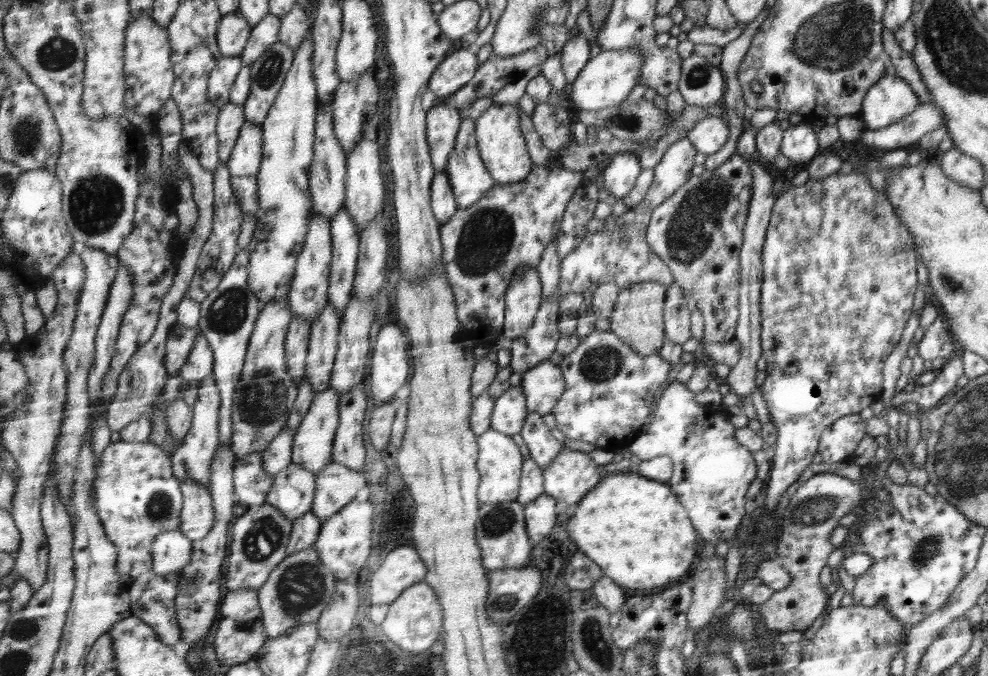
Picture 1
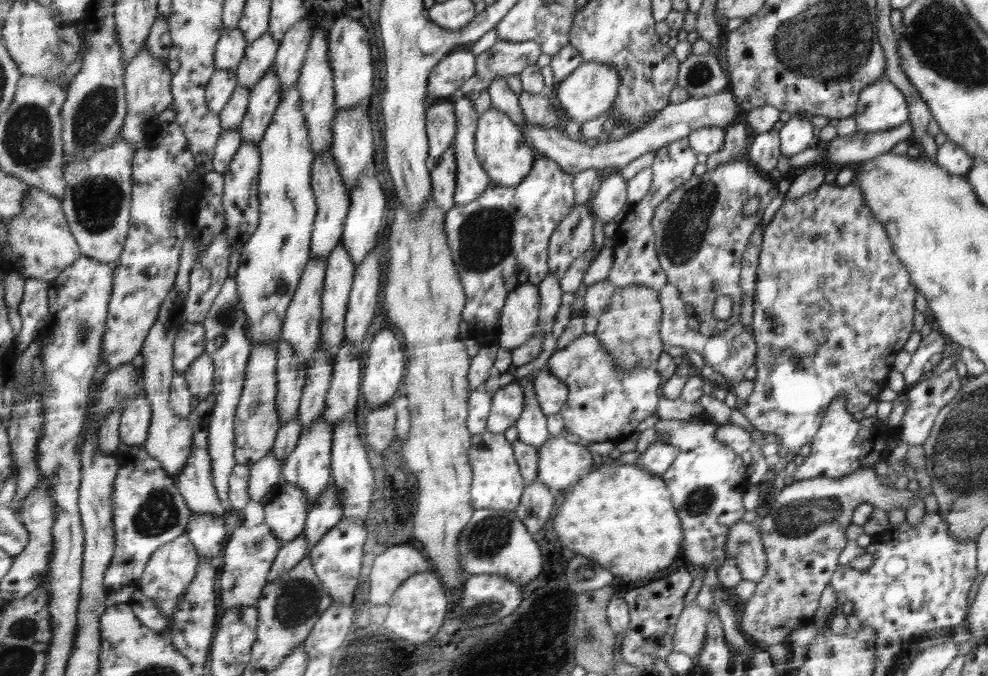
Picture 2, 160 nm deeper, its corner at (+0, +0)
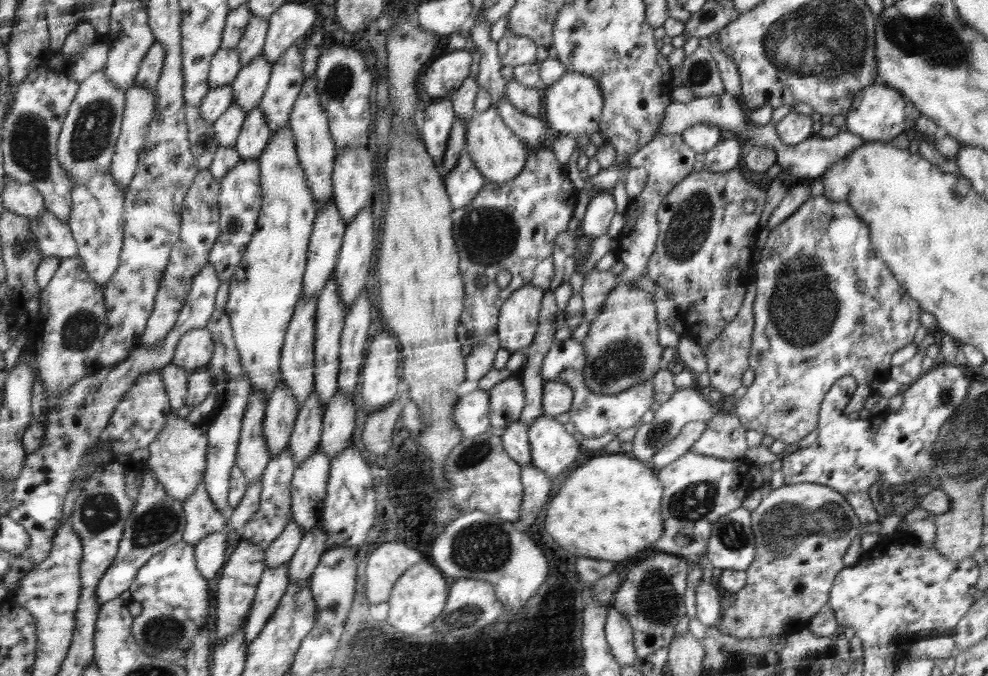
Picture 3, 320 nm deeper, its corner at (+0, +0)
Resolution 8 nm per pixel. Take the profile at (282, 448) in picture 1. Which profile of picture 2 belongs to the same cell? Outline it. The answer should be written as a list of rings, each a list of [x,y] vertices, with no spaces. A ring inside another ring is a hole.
[[[272,452],[250,467],[248,496],[252,502],[261,502],[269,490],[282,478],[283,463]]]

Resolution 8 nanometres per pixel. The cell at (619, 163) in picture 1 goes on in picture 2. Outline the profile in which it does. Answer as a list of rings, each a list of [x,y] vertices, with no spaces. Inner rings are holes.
[[[621,167],[602,179],[589,210],[602,224],[614,221],[616,214],[626,205],[627,182],[628,180],[621,175]]]

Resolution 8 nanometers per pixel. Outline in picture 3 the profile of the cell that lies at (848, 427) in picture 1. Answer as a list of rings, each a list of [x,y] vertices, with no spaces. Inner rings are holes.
[[[937,362],[933,369],[902,390],[904,402],[898,410],[851,420],[845,415],[845,407],[856,392],[857,382],[853,376],[838,378],[821,404],[818,439],[807,448],[781,457],[785,484],[812,482],[835,487],[855,507],[860,522],[865,525],[879,522],[881,516],[873,501],[879,490],[878,481],[883,478],[887,490],[905,491],[910,483],[935,468],[935,442],[940,427],[964,403],[970,385],[958,366]]]

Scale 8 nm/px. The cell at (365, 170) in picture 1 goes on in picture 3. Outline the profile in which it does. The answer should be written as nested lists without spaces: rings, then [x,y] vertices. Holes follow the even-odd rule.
[[[372,199],[345,228],[343,243],[338,253],[334,275],[341,288],[341,300],[350,307],[360,297],[366,274],[370,270],[374,252],[374,220],[372,220]]]

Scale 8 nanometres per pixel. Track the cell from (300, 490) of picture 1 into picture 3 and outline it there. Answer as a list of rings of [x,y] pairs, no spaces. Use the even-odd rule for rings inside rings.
[[[289,513],[289,521],[283,533],[267,547],[267,568],[290,562],[298,552],[300,541],[303,540],[304,531],[298,522],[294,522]]]

